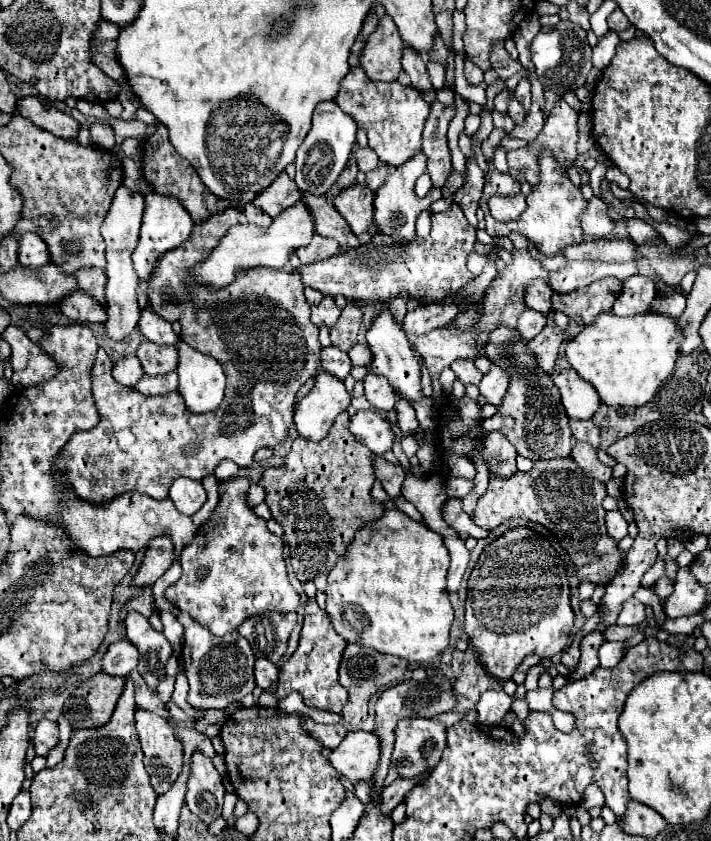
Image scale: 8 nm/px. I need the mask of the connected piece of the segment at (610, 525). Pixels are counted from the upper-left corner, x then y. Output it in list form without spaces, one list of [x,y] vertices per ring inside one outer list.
[[[619,510],[615,512],[607,512],[607,532],[613,540],[623,540],[627,536],[627,522],[625,518],[621,516]]]

